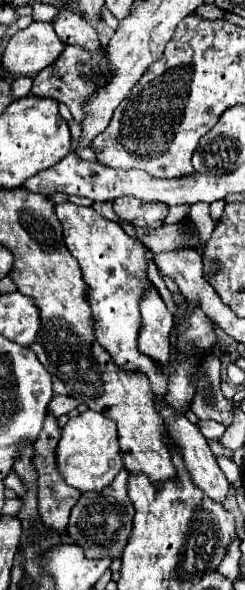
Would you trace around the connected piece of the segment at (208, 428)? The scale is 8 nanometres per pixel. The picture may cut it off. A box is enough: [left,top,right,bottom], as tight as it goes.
[197,421,227,439]

